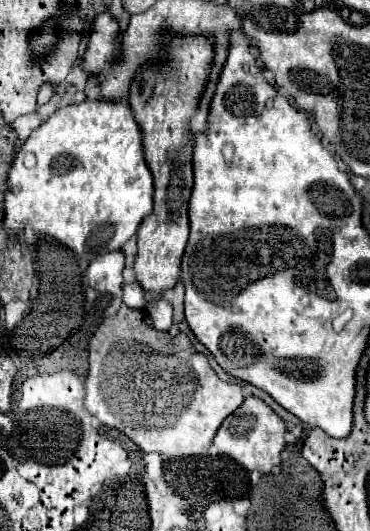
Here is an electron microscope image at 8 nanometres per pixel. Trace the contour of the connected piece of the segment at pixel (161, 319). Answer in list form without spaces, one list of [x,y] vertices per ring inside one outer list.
[[[163,297],[157,299],[157,301],[153,301],[153,305],[147,307],[147,313],[153,319],[155,329],[159,329],[159,331],[169,331],[171,329],[173,309],[171,309],[171,303],[167,303]]]

